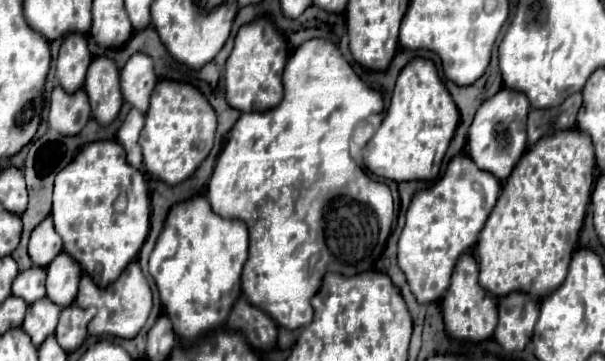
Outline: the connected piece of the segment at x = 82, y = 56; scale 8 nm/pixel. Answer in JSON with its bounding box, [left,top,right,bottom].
[56,35,92,93]

